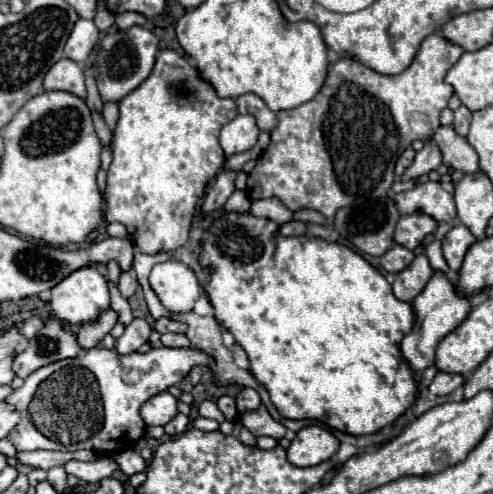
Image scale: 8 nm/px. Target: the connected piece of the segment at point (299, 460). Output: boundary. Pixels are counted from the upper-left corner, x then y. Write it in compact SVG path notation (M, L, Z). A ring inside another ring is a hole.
M305 426L297 432L287 450L287 458L295 466L317 466L329 460L339 450L339 440L321 426Z

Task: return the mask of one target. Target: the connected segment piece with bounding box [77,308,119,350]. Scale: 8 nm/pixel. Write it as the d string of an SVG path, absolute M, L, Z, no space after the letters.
M113 308L101 310L99 316L93 322L87 322L81 326L81 330L77 332L77 342L89 350L93 346L97 346L97 342L113 328L113 324L119 320L119 312Z

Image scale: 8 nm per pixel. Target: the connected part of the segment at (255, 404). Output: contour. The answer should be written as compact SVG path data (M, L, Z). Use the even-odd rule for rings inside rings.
M243 386L237 394L237 412L245 414L245 412L253 412L261 406L261 396L257 390Z

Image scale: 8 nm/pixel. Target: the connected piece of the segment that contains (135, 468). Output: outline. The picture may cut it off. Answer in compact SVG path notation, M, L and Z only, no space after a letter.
M131 448L121 450L121 452L115 452L113 458L115 458L115 462L119 464L121 472L127 474L127 476L131 476L131 474L135 474L135 472L143 472L145 466L147 466L145 460L143 460L135 450L131 450Z

